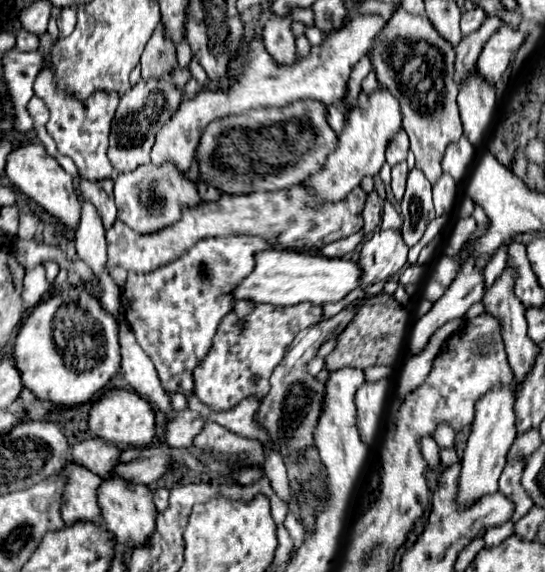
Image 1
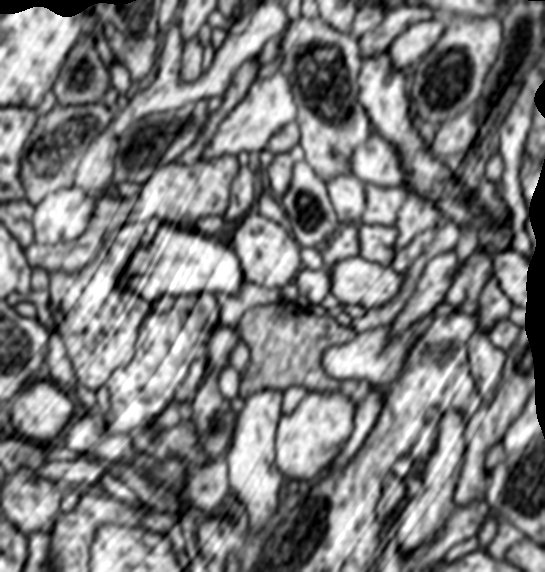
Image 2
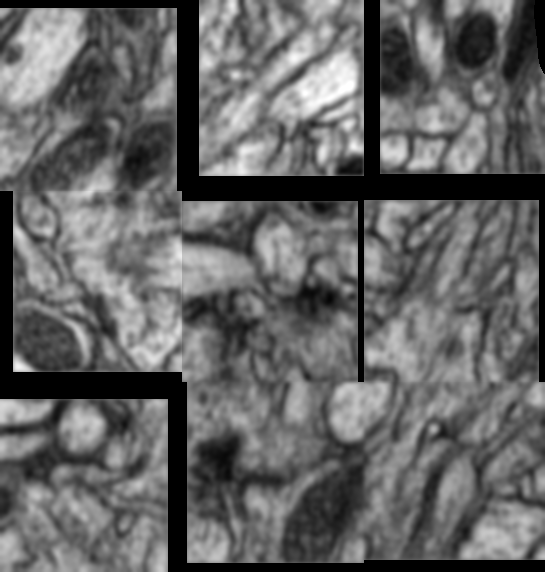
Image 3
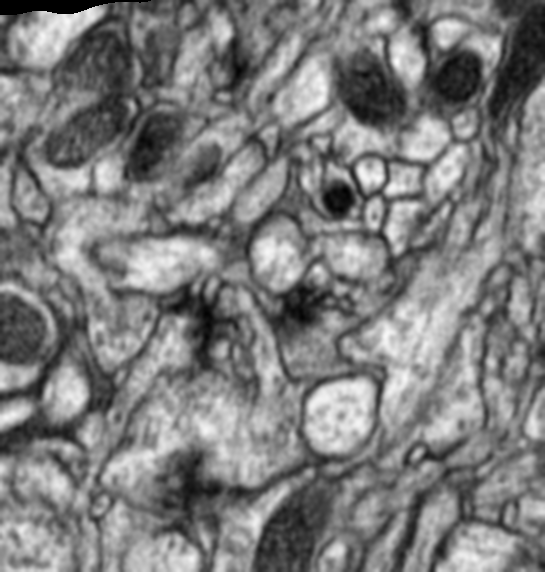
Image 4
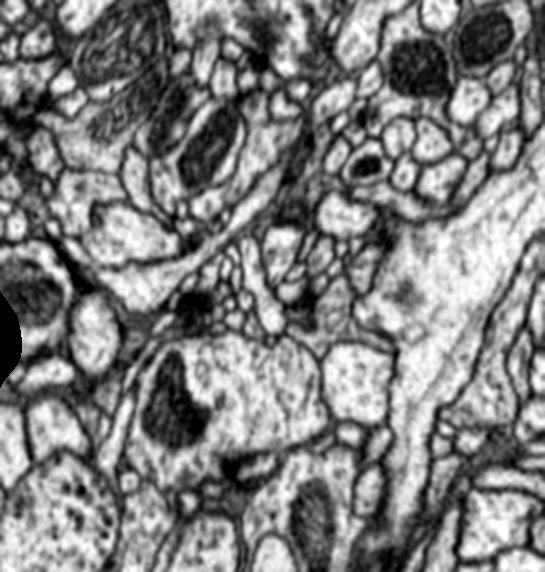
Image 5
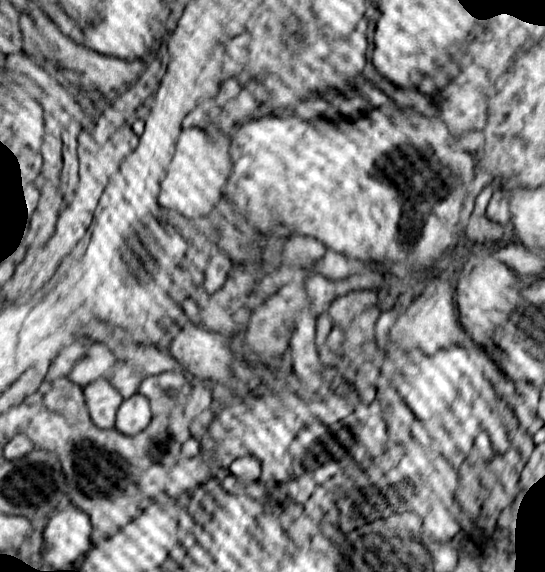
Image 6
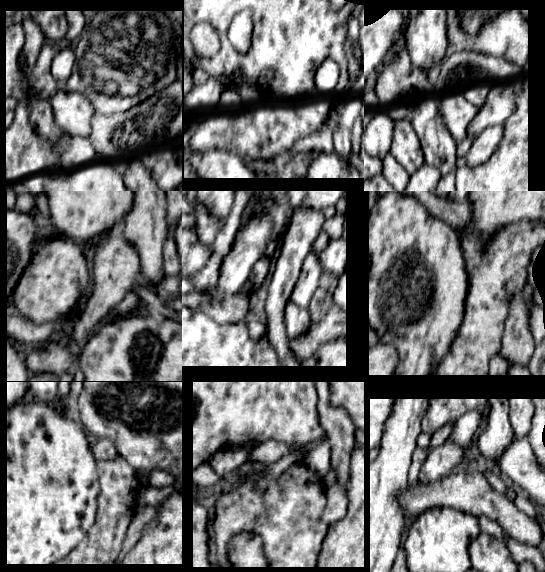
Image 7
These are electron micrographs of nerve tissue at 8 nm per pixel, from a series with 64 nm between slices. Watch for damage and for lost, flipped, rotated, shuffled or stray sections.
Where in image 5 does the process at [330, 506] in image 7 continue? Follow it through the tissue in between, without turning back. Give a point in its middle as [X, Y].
[368, 496]

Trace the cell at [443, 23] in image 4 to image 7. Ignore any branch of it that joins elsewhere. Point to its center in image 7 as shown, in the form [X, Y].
[510, 35]

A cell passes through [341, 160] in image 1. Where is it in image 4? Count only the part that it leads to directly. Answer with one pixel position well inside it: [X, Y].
[310, 91]

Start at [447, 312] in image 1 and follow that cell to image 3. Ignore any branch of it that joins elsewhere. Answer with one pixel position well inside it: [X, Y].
[451, 266]

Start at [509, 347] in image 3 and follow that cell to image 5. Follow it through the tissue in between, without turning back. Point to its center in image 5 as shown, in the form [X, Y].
[540, 373]

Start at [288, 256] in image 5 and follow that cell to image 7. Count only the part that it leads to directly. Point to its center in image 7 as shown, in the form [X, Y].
[235, 271]

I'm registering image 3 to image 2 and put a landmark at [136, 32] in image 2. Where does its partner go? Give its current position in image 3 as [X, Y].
[136, 32]

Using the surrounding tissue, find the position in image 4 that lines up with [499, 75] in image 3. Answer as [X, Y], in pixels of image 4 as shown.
[482, 111]

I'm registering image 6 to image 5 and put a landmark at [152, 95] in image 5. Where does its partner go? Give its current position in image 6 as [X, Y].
[361, 504]

